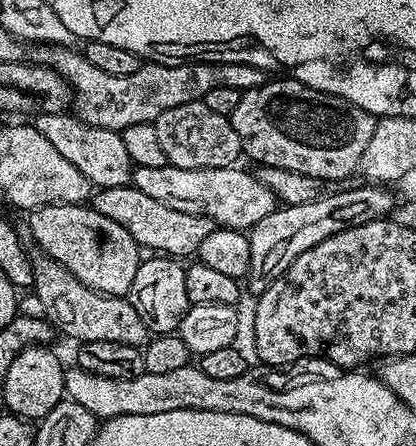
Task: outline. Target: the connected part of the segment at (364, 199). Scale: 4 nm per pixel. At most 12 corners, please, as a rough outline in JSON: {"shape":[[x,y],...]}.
{"shape":[[384,184],[281,205],[247,231],[263,294],[299,254],[394,209]]}

